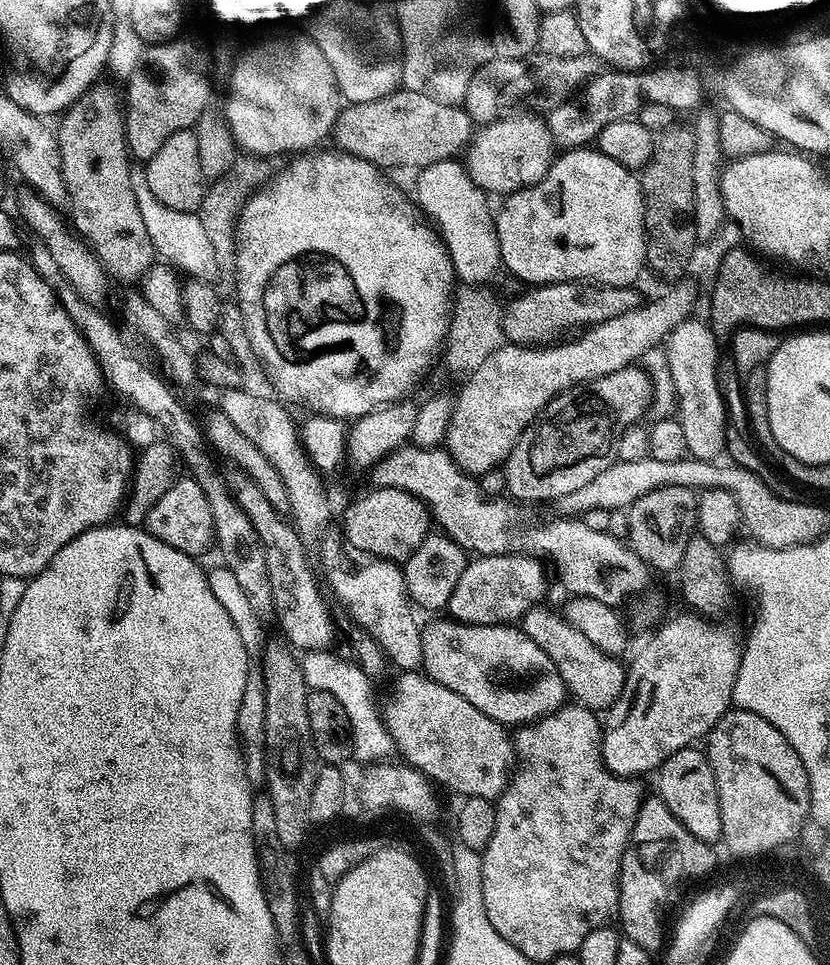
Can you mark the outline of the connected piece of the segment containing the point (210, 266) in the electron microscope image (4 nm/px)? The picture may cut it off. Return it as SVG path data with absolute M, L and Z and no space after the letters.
M145 191L142 196L146 234L150 234L150 242L154 246L156 256L163 263L175 268L185 277L194 280L215 281L220 272L221 257L214 254L214 246L202 226L196 212L178 212L170 210L170 206L162 206L154 194Z

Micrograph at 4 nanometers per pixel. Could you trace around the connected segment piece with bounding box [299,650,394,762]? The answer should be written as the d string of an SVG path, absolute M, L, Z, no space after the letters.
M332 650L304 652L299 657L301 672L305 676L305 682L309 689L314 692L334 694L334 698L338 698L342 710L346 710L355 759L380 762L391 757L388 755L393 755L392 735L389 734L388 727L384 725L381 709L378 704L376 708L376 700L372 697L373 681L368 678L358 663L351 659L348 660L335 656Z

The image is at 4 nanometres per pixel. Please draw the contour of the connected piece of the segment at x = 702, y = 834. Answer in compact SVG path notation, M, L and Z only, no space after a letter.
M696 746L680 749L662 761L654 776L657 788L655 791L660 800L670 806L670 814L674 814L674 818L678 818L678 822L682 822L682 826L686 826L686 830L694 834L694 838L702 838L702 842L715 845L722 837L720 795L716 775L707 755L698 749Z

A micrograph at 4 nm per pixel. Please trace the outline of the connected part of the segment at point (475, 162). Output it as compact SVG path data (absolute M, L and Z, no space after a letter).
M513 114L493 124L485 124L475 133L466 152L466 167L470 179L485 193L511 194L546 178L557 155L557 142L543 115Z

